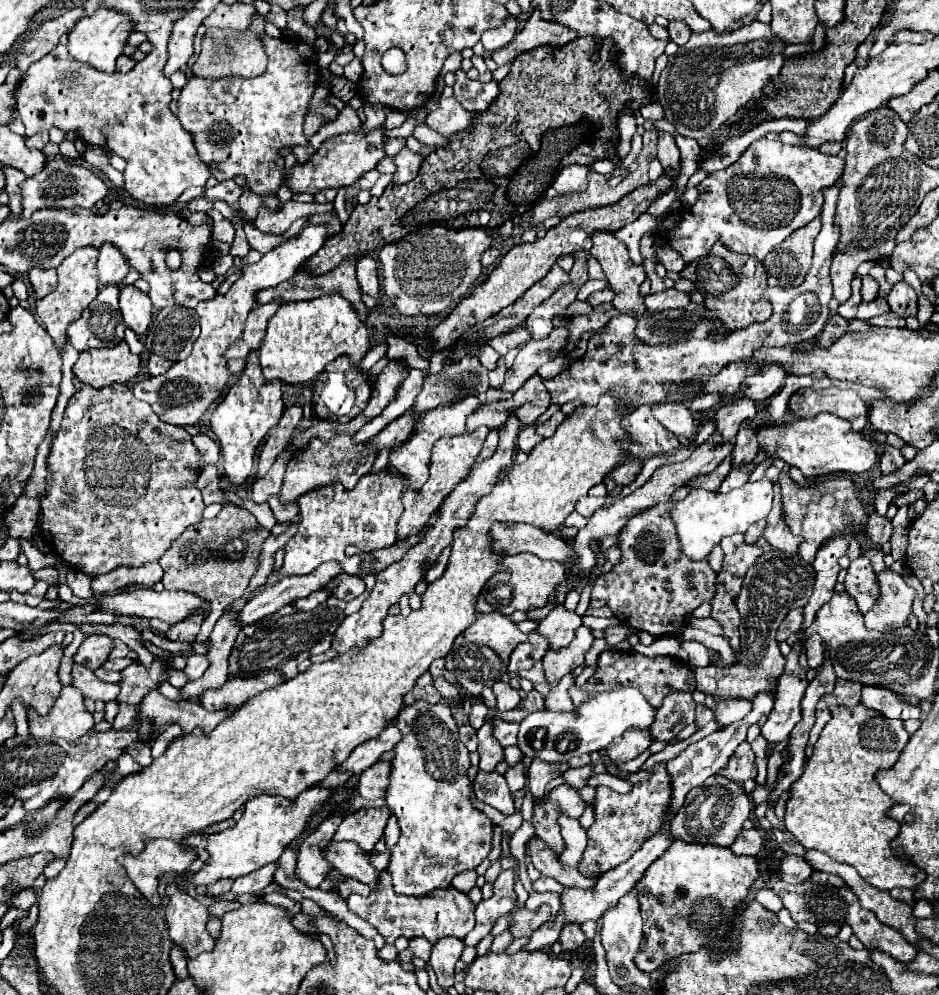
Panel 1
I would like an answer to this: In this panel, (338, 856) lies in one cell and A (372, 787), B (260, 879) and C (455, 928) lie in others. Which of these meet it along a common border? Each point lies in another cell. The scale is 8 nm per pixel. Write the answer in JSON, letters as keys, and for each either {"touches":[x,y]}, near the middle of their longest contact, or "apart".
{"A":"apart","B":"apart","C":{"touches":[376,883]}}

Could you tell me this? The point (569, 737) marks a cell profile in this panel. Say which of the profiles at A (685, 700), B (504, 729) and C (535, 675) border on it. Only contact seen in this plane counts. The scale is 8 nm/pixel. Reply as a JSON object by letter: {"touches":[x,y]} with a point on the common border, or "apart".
{"A":{"touches":[653,721]},"B":{"touches":[517,735]},"C":"apart"}

